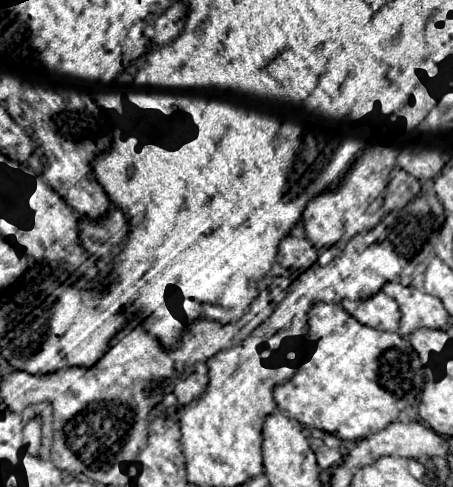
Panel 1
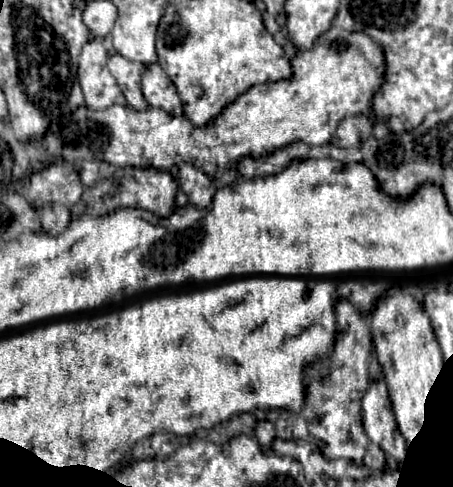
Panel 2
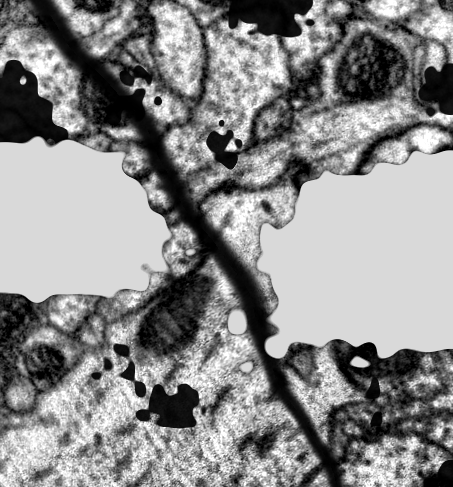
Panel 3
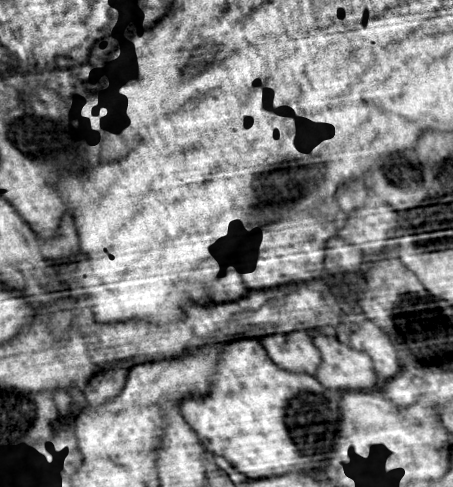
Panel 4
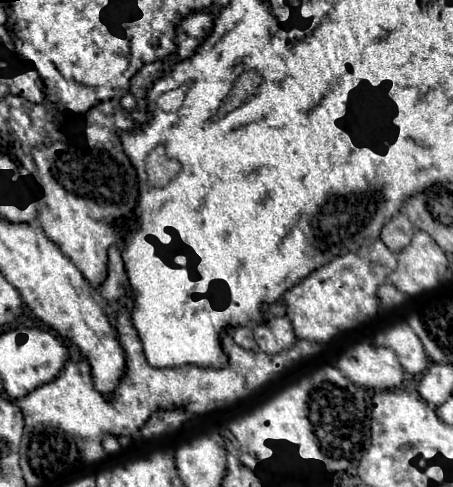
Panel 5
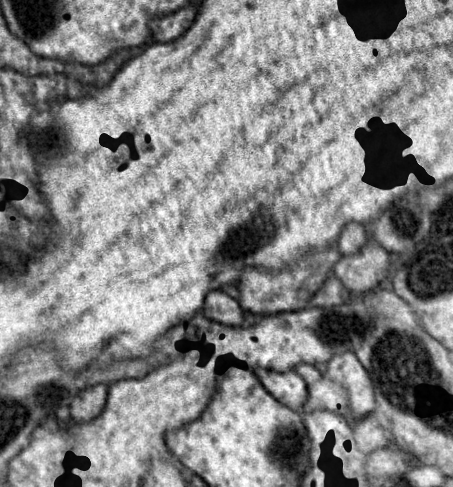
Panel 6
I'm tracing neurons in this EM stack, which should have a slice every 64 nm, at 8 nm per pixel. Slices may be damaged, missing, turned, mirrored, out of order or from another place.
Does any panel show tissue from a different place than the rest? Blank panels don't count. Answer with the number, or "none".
none

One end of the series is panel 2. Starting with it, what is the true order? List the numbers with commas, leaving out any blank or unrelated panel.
2, 6, 1, 3, 4, 5

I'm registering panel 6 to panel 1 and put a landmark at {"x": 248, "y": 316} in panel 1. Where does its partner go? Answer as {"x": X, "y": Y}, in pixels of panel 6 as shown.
{"x": 160, "y": 355}

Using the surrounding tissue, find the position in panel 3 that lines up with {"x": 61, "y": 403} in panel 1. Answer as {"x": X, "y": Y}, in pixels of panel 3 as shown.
{"x": 409, "y": 93}

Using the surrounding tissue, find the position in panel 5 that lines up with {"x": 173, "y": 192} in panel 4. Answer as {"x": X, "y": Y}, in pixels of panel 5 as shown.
{"x": 216, "y": 227}

